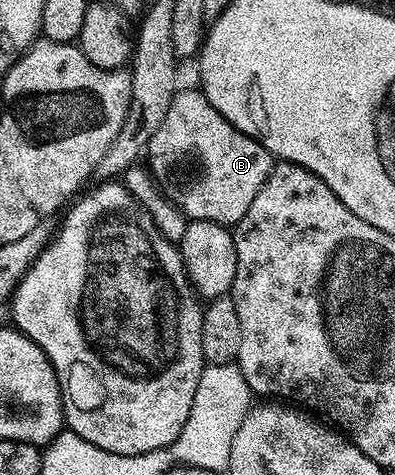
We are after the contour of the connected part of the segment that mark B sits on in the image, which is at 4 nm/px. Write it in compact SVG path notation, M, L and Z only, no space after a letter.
M183 88L175 93L172 99L172 107L168 107L168 115L164 115L164 123L160 123L160 131L156 131L156 135L152 135L148 150L148 158L150 157L150 161L148 160L149 168L155 178L164 186L165 192L169 194L174 203L178 205L190 221L211 221L217 225L233 227L237 225L240 219L244 219L244 215L248 212L248 207L252 207L252 199L256 199L256 191L260 191L260 187L264 187L268 175L274 170L275 158L271 157L269 151L255 137L244 135L235 125L228 123L228 119L224 119L224 115L220 115L220 111L216 111L216 107L212 107L212 103L208 103L206 94L202 92L201 88L185 89Z

